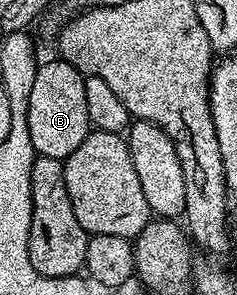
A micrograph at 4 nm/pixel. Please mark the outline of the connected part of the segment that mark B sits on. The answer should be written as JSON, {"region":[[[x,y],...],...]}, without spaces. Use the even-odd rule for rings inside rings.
{"region":[[[61,58],[47,64],[39,63],[34,69],[34,81],[28,94],[26,121],[35,153],[48,158],[66,161],[76,146],[84,142],[92,129],[88,118],[88,101],[84,99],[86,77]]]}

